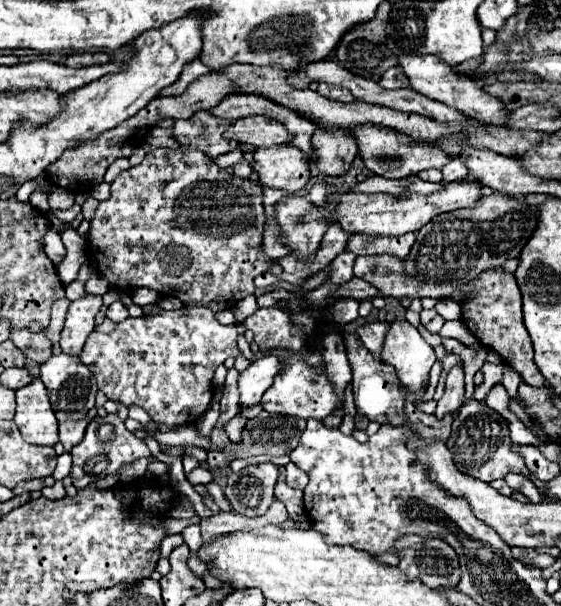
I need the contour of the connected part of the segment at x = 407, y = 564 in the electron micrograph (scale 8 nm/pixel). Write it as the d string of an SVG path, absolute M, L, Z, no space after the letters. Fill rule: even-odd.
M405 536L393 546L397 558L401 558L397 568L401 568L409 580L417 578L429 588L457 586L461 568L455 550L443 540Z

